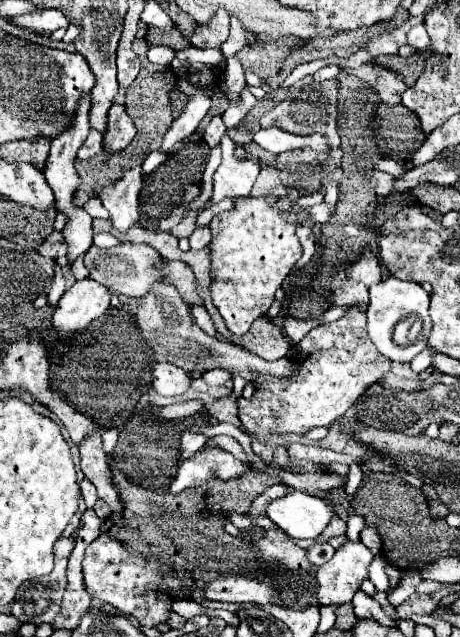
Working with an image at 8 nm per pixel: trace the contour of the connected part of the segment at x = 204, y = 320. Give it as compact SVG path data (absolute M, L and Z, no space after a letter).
M190 305L190 311L192 312L198 326L200 326L206 334L210 336L216 335L217 331L205 308L198 305Z

